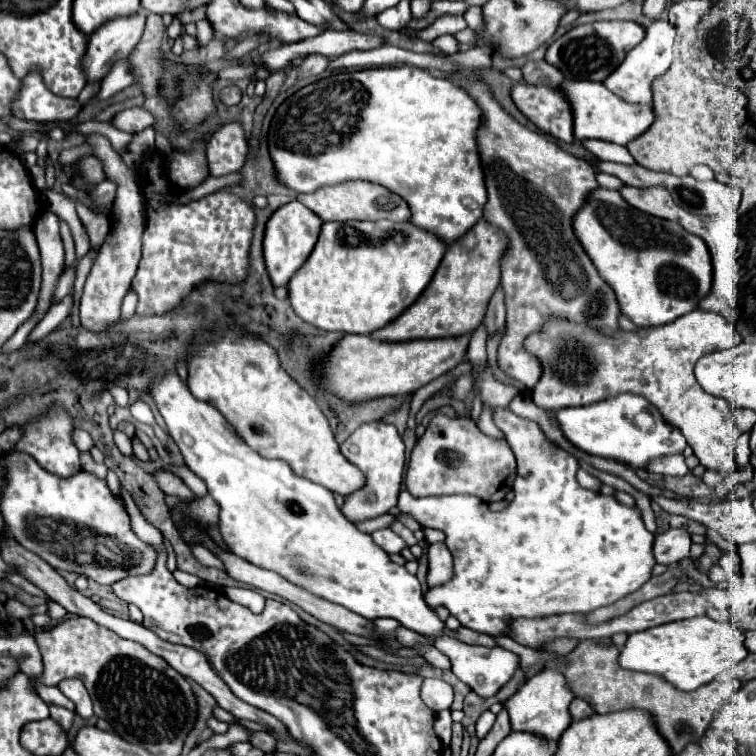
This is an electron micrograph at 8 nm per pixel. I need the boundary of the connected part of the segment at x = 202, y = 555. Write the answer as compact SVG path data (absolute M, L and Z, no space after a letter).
M196 544L194 546L194 556L204 564L204 566L214 566L214 568L220 568L220 570L224 570L224 564L222 564L222 560L218 558L218 556L214 556L206 546L200 546L200 544Z

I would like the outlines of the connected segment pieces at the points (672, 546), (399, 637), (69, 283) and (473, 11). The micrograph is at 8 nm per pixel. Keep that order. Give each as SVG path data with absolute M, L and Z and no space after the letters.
M674 528L662 534L656 534L654 540L654 558L662 566L676 566L680 560L690 556L690 534L686 528Z
M398 626L396 634L394 634L394 640L400 642L402 646L416 646L416 644L422 644L422 646L432 646L434 644L434 636L422 636L422 634L416 634L404 626Z
M68 266L66 272L62 274L58 286L56 286L56 294L54 294L54 302L62 300L66 294L70 294L74 290L74 278L76 278L76 266Z
M468 6L468 10L464 12L464 20L468 22L468 26L474 26L474 28L480 28L482 26L482 10L478 6Z

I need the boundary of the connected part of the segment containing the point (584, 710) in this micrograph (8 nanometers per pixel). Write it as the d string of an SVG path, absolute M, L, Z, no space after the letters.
M574 698L572 704L570 704L570 716L572 720L582 720L582 718L588 718L594 710L590 708L590 704L586 704L584 700L580 698Z

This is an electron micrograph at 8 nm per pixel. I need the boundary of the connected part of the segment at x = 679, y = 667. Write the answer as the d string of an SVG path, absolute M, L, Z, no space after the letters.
M700 616L630 634L620 652L620 666L634 672L656 674L674 688L688 692L716 680L722 672L732 670L746 654L748 650L744 648L740 628L732 622L714 622L708 616Z

